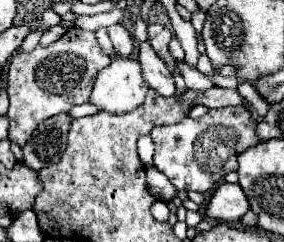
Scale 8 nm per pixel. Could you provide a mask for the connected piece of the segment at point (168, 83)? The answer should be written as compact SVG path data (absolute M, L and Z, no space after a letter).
M143 43L143 45L139 45L137 57L143 65L143 77L147 79L151 89L155 89L163 97L173 97L175 95L173 75L167 69L167 65L161 61L161 57L155 53L155 49L151 45Z

